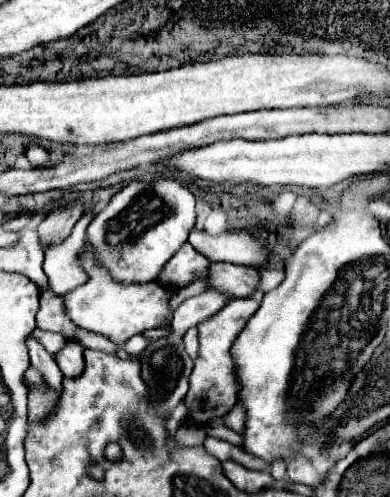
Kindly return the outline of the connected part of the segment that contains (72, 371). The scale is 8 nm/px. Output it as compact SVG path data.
M67 341L65 349L61 349L61 353L55 355L55 361L63 377L75 379L83 373L83 345L79 345L77 341Z

